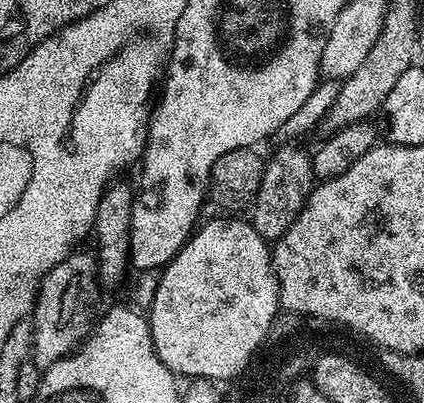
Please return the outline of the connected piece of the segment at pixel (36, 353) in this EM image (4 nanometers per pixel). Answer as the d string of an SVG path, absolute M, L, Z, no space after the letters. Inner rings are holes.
M74 250L69 256L59 262L46 276L41 283L41 289L37 291L37 302L31 313L33 326L33 354L32 363L44 370L59 362L65 356L72 356L79 345L88 337L95 324L93 307L97 304L97 292L99 293L99 281L97 279L97 258L92 251L81 252Z

